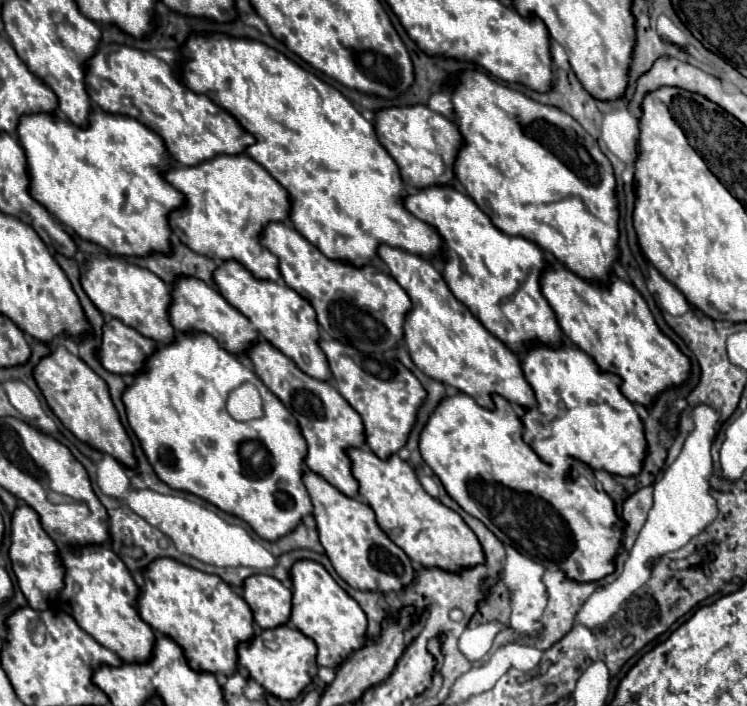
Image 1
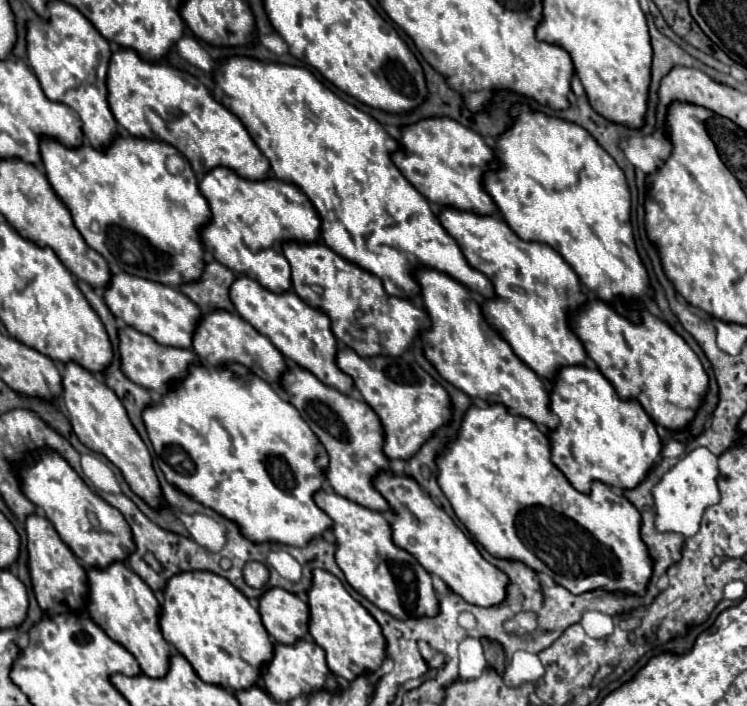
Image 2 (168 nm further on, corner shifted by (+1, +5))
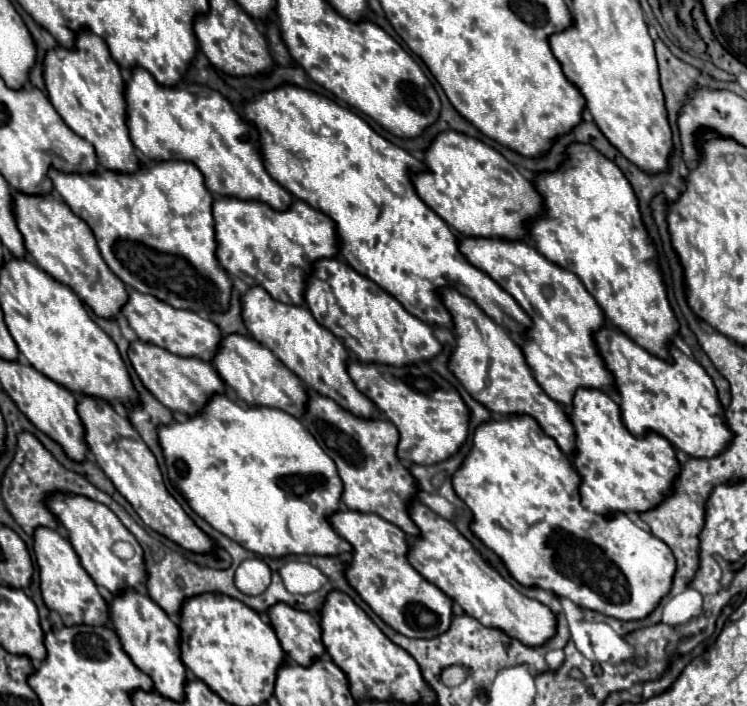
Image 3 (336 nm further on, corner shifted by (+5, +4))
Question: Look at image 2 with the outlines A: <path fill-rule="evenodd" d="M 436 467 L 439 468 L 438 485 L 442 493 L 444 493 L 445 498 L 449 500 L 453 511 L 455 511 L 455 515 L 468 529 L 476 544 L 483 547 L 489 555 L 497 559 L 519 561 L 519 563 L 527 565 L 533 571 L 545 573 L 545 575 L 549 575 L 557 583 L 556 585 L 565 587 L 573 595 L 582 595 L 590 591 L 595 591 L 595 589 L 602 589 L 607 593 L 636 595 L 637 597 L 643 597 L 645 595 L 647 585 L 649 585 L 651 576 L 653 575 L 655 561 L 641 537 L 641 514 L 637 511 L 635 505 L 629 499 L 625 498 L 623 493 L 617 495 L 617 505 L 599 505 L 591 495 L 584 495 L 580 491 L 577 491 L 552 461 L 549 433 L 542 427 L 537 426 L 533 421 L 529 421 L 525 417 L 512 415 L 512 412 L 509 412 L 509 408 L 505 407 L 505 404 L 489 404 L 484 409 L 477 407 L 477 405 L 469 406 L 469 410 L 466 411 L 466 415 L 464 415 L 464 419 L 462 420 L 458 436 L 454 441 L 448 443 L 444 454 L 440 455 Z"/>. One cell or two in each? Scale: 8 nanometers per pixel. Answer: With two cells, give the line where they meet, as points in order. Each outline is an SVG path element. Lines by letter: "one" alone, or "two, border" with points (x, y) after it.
A: one

